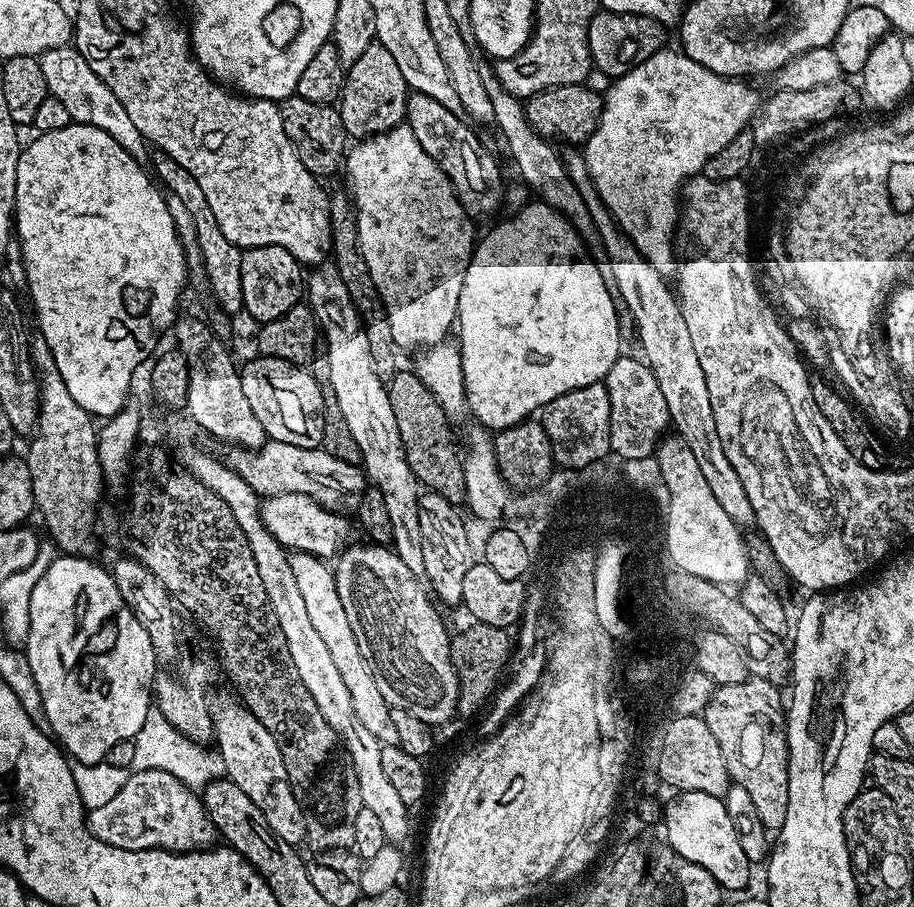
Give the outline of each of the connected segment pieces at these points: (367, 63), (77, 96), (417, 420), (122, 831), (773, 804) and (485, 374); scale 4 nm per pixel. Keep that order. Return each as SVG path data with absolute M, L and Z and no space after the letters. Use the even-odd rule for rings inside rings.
M378 42L366 46L358 57L358 62L344 73L344 88L340 92L338 111L345 133L352 138L377 136L379 132L390 130L405 119L404 110L408 105L410 89L398 62L390 55L390 50Z
M75 46L46 50L40 53L38 59L42 66L42 78L46 78L49 97L58 99L66 106L72 122L89 124L98 130L106 130L106 134L110 134L110 138L114 138L114 142L118 142L118 146L122 146L126 154L141 162L149 159L150 148L138 126L134 126L122 102L114 98L114 90L110 90L110 86L106 86L106 82L98 78L94 70L90 70L90 62L82 58L82 54Z
M415 371L396 372L386 384L390 406L394 409L394 418L398 421L398 434L402 434L402 446L406 462L417 481L427 491L445 496L451 504L465 503L464 499L464 461L461 453L456 453L456 440L452 437L453 425L442 410L442 406L426 390L426 386L416 376Z
M162 770L133 771L123 784L118 794L110 798L103 806L89 811L86 822L94 834L102 842L116 849L126 849L128 853L142 849L157 848L160 851L191 852L211 845L216 838L215 828L206 813L201 797L185 786L180 779Z
M755 678L722 684L713 691L702 713L718 746L722 746L731 783L750 794L758 818L767 830L781 828L786 822L788 806L786 704L782 696L780 700L780 692L777 685Z
M529 202L518 212L513 212L501 224L496 224L484 237L475 241L472 257L466 270L466 278L462 282L462 294L458 298L458 332L460 337L460 357L462 358L462 374L466 386L468 411L474 417L475 423L489 430L509 428L518 422L529 419L539 413L554 398L562 398L562 394L570 394L570 390L578 390L582 386L599 384L604 375L614 366L614 362L622 354L620 348L620 316L616 313L618 300L610 287L609 281L602 278L600 264L588 257L589 249L576 232L576 227L564 217L561 212L554 210L543 202Z

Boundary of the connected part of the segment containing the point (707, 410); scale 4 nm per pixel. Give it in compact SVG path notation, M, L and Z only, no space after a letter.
M572 150L572 153L567 153L566 163L574 186L578 186L578 190L590 210L590 218L596 227L599 243L601 245L604 243L604 252L608 255L605 256L607 263L612 265L611 283L614 285L615 293L622 301L623 307L625 304L629 314L632 315L632 324L636 327L636 336L640 339L641 350L644 351L642 359L654 374L654 378L658 378L658 387L662 389L662 398L666 398L668 419L675 435L684 440L686 446L690 446L690 454L694 454L694 459L698 461L698 470L702 470L702 478L706 478L706 483L710 485L710 491L714 493L714 498L718 498L718 506L722 506L722 510L726 510L726 514L730 514L730 518L736 524L741 526L755 525L754 506L750 506L750 498L746 498L746 486L742 486L742 478L738 474L738 470L734 470L734 466L730 466L726 442L722 438L718 438L718 426L714 422L714 406L710 398L706 374L702 374L702 362L698 362L698 353L694 350L694 341L690 339L690 329L686 327L686 318L680 309L677 295L673 289L672 292L668 289L664 282L665 277L657 271L651 262L644 259L644 255L632 244L631 238L616 225L615 218L608 213L599 194L596 193L595 186L592 185L592 179L588 176L588 167L583 155L579 151Z

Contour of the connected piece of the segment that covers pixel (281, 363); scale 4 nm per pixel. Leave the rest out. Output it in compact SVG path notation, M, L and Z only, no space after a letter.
M253 355L253 360L248 360L240 368L242 378L242 394L250 401L250 410L254 410L254 418L262 422L262 430L268 440L277 440L290 443L291 446L302 448L318 448L324 442L324 391L318 386L311 371L307 367L291 364L282 358L273 356Z

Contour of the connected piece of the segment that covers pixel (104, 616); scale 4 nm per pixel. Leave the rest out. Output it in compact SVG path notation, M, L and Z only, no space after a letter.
M60 554L53 559L52 565L38 578L38 586L34 586L34 594L30 594L30 634L26 645L26 655L30 662L30 670L34 670L34 682L38 682L38 691L42 694L42 706L46 710L48 728L58 741L59 747L73 761L82 764L99 764L103 761L106 750L123 740L131 740L142 730L146 722L148 709L154 704L154 681L157 679L158 661L154 654L154 646L150 646L150 634L146 634L142 622L126 606L122 594L118 594L118 586L114 582L111 571L107 567L95 564L95 559L86 556L69 556Z

